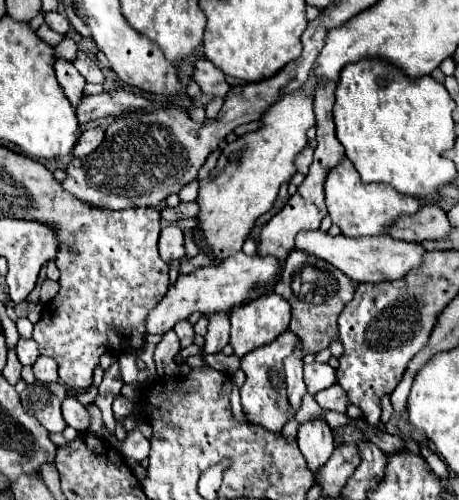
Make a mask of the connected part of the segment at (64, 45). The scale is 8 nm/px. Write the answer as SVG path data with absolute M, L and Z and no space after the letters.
M68 35L64 37L64 41L62 41L60 45L54 47L56 57L64 57L64 59L68 59L68 61L74 61L76 51L78 51L78 45L76 45L76 41L74 41L72 37L68 37Z

